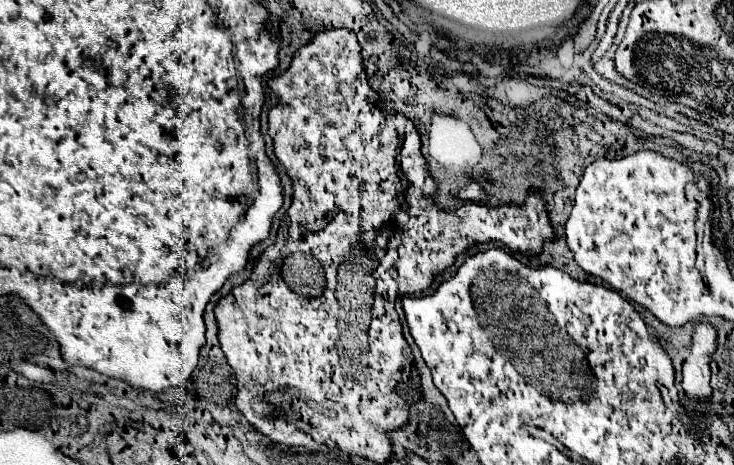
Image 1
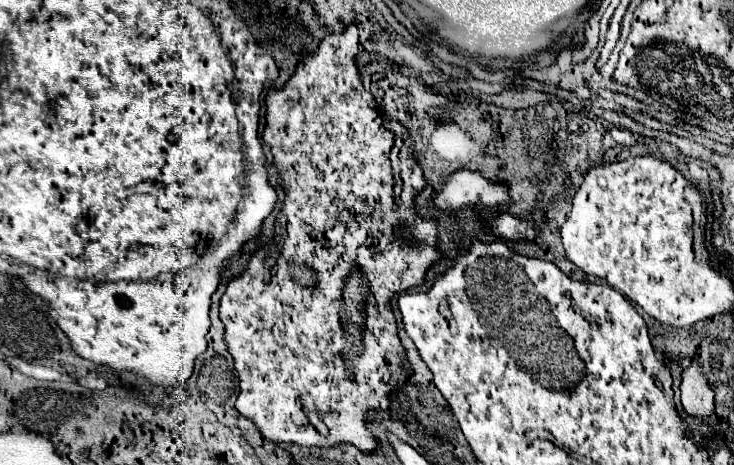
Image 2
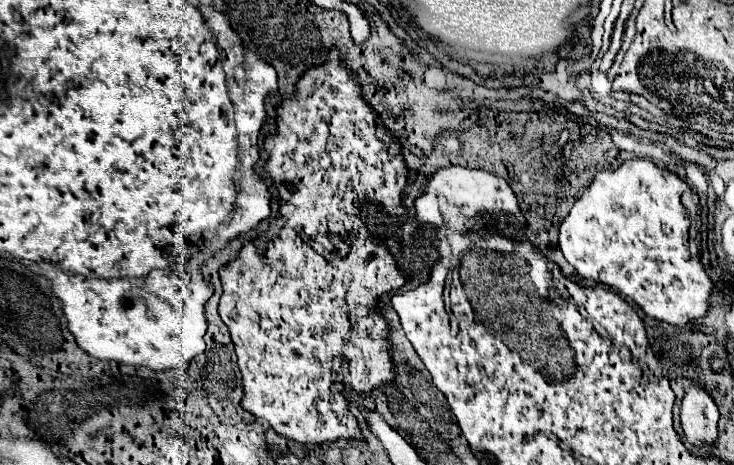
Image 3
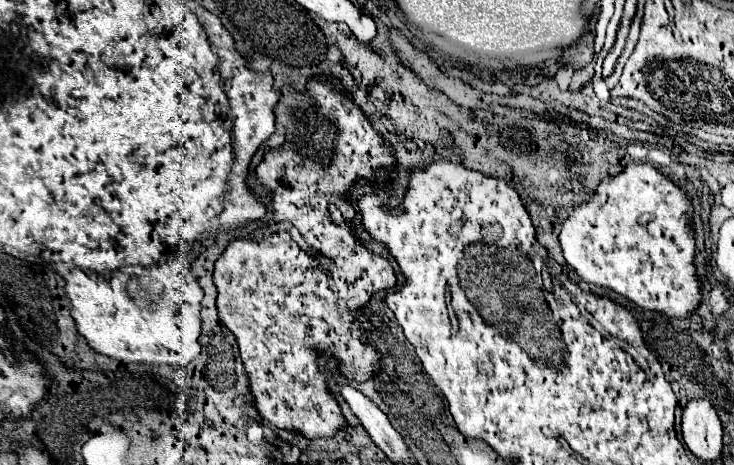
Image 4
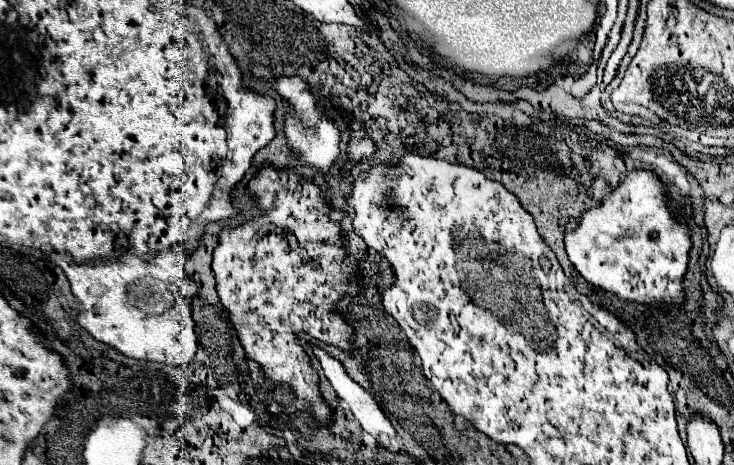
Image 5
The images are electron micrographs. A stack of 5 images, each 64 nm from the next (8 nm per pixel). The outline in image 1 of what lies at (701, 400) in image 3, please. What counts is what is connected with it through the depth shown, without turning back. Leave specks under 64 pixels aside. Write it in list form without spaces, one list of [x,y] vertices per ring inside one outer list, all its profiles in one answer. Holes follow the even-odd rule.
[[[696,324],[692,332],[690,356],[684,360],[682,388],[690,400],[710,396],[710,362],[716,352],[718,332],[712,324]]]

